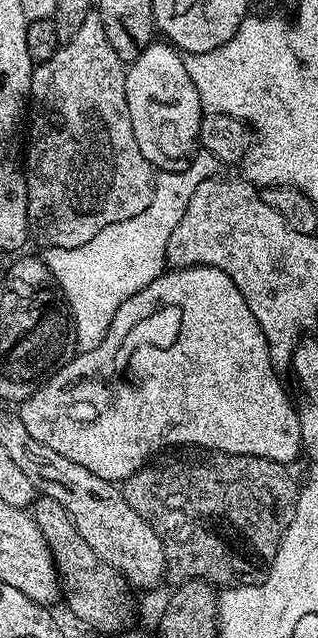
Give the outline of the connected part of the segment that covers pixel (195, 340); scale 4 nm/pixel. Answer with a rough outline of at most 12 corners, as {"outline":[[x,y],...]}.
{"outline":[[169,268],[20,403],[124,483],[168,446],[302,457],[235,280]]}

